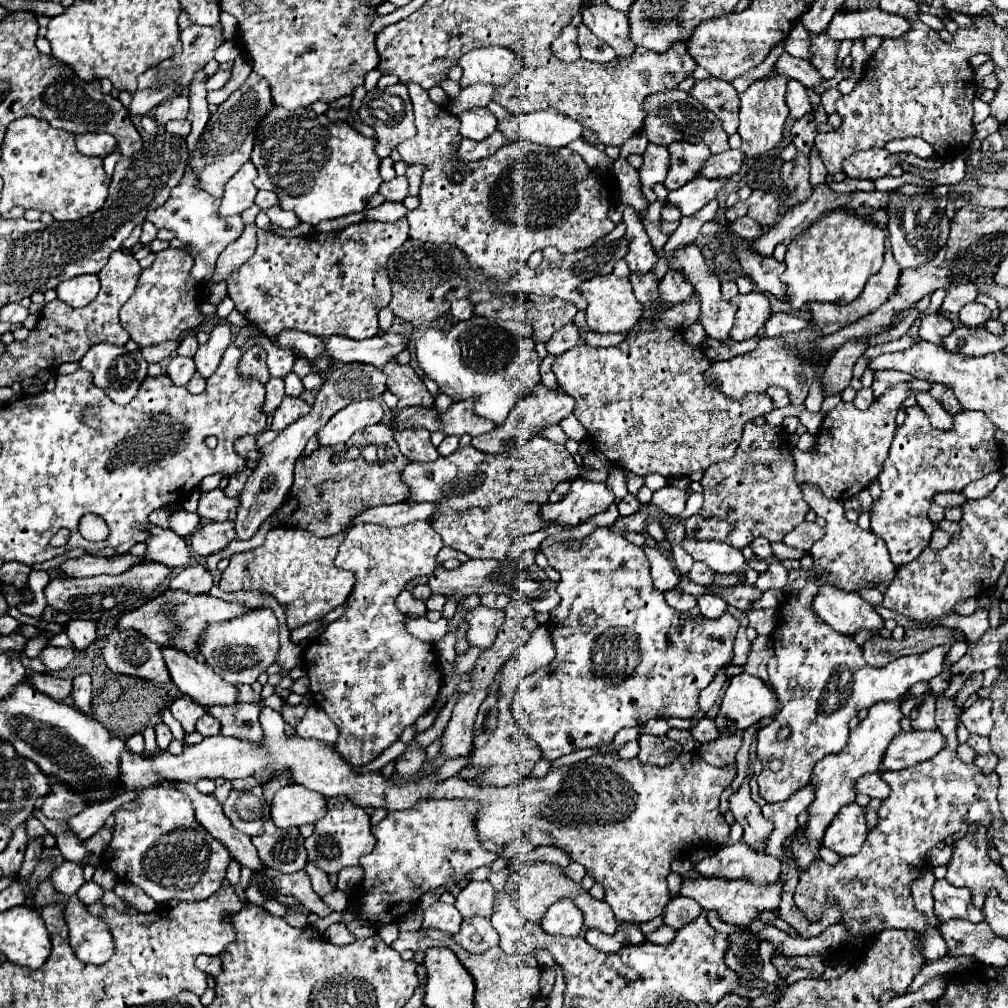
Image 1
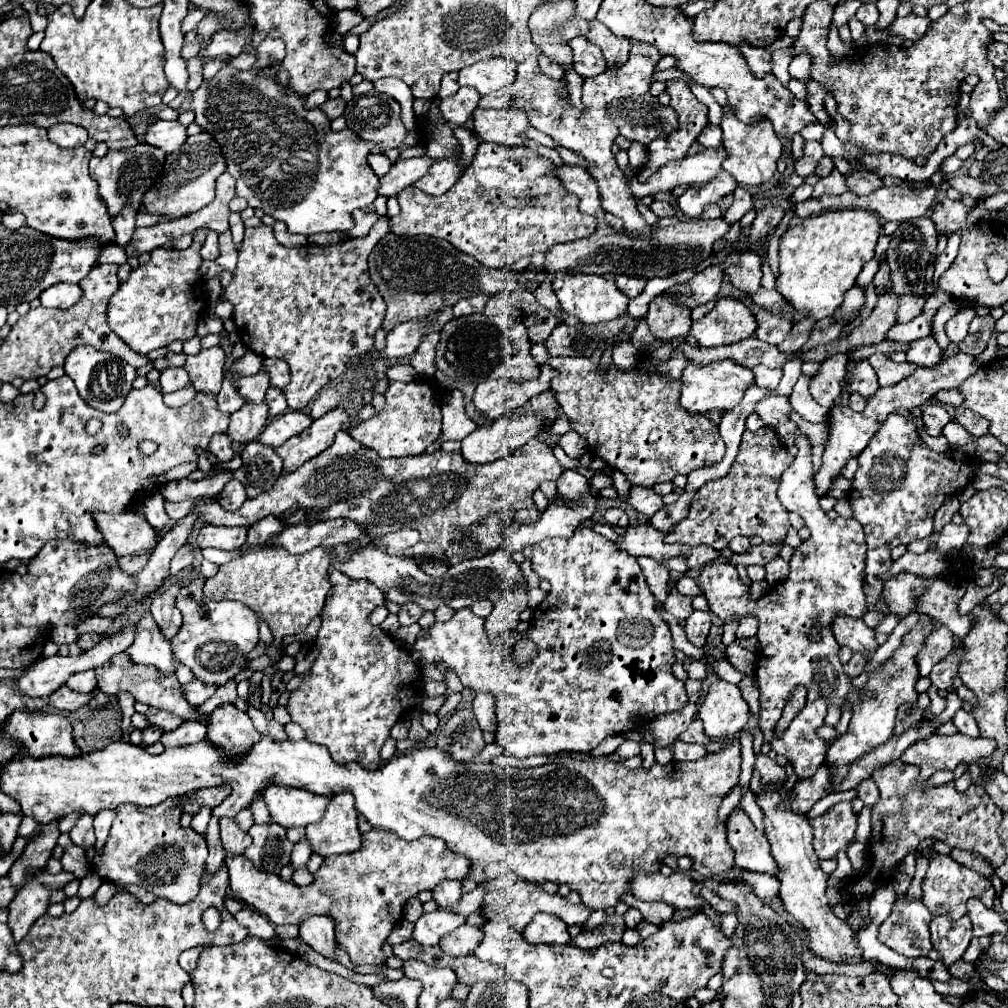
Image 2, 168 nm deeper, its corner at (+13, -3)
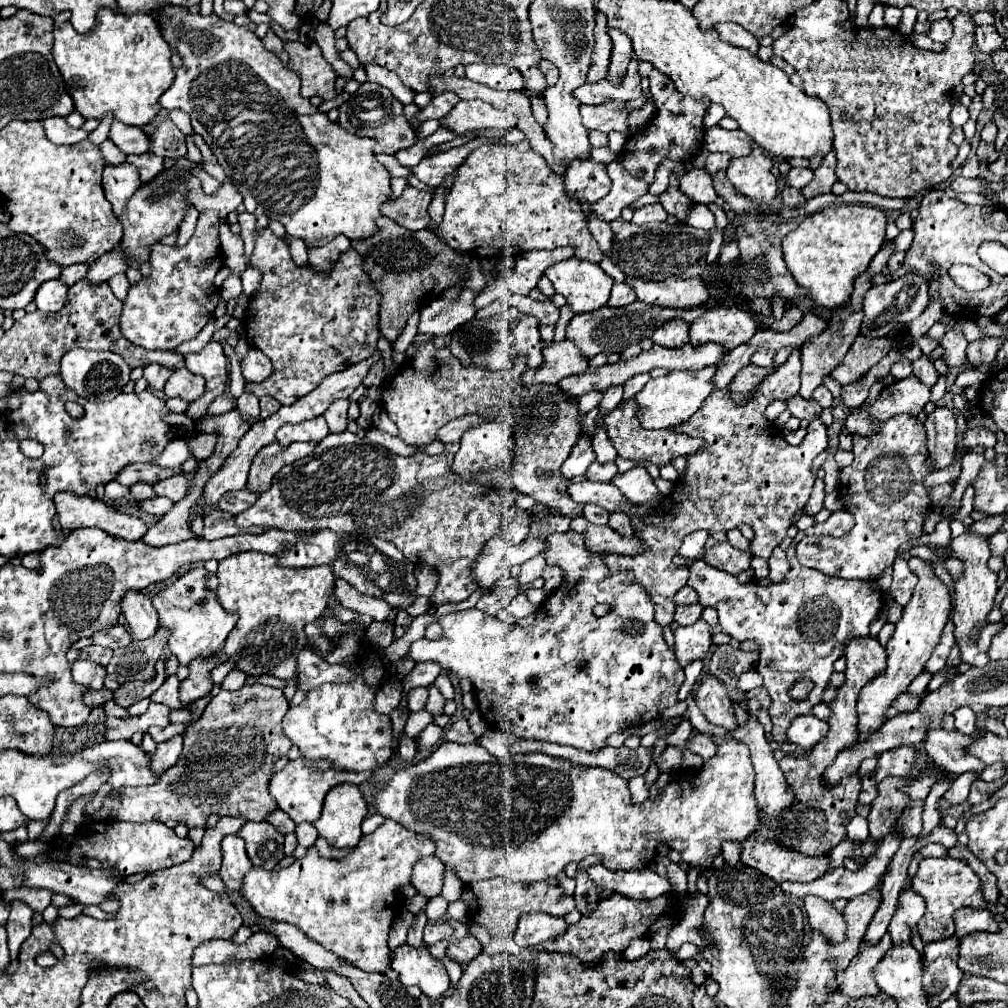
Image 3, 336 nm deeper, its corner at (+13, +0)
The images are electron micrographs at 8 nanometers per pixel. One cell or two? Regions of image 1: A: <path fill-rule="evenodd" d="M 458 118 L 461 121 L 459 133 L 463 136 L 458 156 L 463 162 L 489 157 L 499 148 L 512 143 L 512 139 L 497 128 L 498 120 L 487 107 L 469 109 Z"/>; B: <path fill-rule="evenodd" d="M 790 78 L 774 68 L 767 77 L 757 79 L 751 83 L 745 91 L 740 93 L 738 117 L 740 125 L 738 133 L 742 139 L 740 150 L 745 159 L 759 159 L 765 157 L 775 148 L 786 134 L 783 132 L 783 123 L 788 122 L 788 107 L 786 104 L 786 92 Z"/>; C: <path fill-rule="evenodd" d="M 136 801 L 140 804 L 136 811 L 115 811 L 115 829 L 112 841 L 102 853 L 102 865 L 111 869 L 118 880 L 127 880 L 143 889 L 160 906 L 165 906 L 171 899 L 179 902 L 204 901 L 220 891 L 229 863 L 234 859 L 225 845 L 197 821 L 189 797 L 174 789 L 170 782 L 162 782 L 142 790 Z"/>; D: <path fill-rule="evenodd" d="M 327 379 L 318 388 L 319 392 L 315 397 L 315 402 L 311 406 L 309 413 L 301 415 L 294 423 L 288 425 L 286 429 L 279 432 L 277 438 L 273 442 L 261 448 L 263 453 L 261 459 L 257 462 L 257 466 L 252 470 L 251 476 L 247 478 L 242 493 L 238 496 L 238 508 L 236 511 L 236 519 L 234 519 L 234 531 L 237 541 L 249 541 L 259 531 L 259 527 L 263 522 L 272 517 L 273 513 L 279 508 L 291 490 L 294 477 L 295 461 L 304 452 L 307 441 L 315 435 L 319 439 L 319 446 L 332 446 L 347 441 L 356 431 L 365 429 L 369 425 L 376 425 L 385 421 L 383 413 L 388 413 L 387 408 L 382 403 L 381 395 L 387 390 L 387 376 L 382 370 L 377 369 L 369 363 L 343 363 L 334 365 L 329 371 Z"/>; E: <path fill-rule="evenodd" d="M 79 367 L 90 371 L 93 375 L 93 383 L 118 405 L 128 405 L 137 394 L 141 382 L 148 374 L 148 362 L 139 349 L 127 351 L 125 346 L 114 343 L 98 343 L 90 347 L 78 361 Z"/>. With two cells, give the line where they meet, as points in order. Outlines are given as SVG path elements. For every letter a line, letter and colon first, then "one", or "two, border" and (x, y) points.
A: two, border (496, 127), (484, 138), (477, 140), (468, 137), (463, 138)
B: one
C: one
D: two, border (379, 398), (374, 397), (353, 401), (347, 406), (343, 406), (316, 434)
E: one

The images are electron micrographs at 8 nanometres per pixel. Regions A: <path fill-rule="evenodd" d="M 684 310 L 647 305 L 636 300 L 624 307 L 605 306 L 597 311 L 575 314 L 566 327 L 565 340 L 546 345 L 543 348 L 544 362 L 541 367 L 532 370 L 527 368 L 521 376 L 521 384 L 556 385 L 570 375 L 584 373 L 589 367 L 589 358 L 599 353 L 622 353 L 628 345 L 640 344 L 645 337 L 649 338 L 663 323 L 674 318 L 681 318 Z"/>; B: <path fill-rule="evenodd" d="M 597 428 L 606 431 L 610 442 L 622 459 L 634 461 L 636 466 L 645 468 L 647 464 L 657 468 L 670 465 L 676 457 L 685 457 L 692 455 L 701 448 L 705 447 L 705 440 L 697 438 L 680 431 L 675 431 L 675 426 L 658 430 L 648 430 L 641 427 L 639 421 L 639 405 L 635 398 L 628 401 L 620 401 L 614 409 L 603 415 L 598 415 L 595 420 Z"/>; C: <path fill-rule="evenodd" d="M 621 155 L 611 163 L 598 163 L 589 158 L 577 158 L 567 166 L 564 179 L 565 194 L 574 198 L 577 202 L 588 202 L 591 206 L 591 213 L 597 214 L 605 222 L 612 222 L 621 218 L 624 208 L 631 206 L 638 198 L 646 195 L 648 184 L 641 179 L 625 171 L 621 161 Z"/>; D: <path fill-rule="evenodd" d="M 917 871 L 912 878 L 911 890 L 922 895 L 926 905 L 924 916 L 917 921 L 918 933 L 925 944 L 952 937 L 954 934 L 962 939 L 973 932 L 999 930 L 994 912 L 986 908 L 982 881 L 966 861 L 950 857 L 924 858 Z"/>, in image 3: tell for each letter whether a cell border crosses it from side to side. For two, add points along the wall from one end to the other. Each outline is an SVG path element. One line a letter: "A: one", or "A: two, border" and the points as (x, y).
A: two, border (565, 340), (569, 339), (578, 348), (579, 353), (588, 358)
B: one
C: two, border (607, 165), (606, 172), (610, 179), (610, 188), (604, 196), (590, 205)
D: two, border (985, 908), (960, 907), (952, 916), (955, 933)

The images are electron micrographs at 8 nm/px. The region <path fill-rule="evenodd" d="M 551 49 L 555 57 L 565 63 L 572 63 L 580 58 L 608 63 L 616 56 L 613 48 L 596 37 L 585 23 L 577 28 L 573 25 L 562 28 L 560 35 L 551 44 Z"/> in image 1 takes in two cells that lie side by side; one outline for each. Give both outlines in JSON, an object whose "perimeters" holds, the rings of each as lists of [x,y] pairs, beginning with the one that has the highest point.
{"perimeters":[[[[581,23],[576,29],[580,58],[597,63],[608,63],[615,58],[616,53],[613,48],[596,37],[585,23]]],[[[566,25],[560,30],[560,35],[551,44],[555,57],[565,63],[572,63],[580,59],[578,32],[573,25]]]]}

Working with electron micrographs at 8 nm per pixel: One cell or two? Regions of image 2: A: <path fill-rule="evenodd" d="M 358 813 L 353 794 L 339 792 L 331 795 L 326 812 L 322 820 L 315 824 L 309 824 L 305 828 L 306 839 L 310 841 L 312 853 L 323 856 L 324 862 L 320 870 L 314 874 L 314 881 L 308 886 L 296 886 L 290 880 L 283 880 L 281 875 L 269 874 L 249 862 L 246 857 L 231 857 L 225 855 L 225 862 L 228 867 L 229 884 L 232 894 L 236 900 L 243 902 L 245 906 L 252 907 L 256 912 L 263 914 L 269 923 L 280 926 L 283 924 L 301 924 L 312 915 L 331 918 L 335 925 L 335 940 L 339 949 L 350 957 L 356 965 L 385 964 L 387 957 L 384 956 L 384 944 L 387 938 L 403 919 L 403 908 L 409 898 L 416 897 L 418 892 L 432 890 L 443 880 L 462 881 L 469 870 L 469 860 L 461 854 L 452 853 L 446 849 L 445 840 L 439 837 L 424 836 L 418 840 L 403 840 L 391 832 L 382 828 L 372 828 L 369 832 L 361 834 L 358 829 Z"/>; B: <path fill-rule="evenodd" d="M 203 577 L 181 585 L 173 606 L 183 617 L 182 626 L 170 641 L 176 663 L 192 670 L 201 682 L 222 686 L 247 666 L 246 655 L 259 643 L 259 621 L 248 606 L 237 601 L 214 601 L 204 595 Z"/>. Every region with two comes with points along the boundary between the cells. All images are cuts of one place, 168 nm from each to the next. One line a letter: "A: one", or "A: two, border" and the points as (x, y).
A: two, border (361, 834), (360, 846), (355, 851), (332, 854), (324, 858)
B: one

